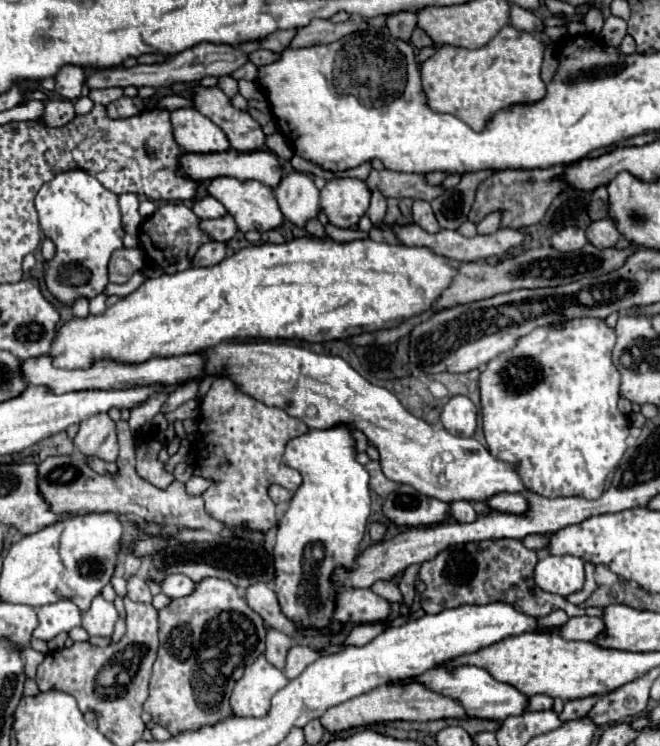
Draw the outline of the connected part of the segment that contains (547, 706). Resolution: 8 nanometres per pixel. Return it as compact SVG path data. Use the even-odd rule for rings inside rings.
M536 694L530 698L530 708L528 710L552 710L554 700L546 694Z

